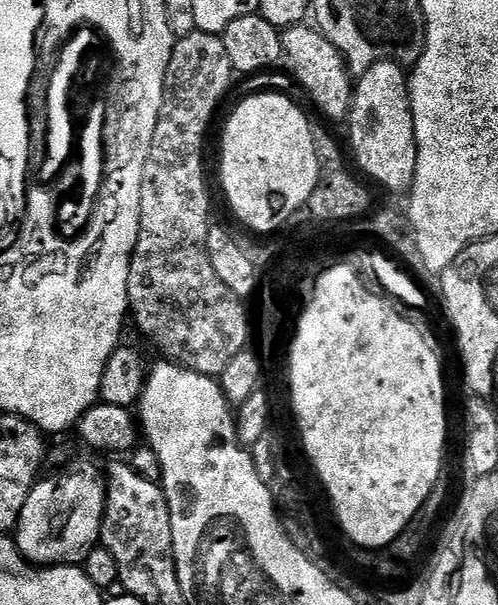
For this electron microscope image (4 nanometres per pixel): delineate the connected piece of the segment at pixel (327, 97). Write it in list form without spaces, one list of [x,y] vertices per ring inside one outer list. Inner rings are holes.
[[[304,23],[282,30],[283,61],[291,68],[299,85],[315,100],[315,105],[327,117],[346,122],[351,111],[353,76],[347,68],[347,61],[341,51],[329,43],[325,35],[315,27]]]

